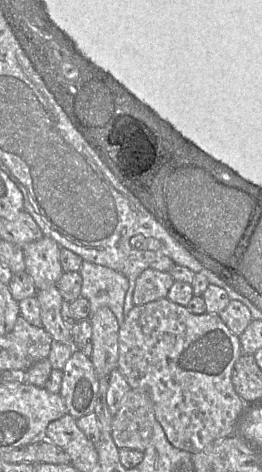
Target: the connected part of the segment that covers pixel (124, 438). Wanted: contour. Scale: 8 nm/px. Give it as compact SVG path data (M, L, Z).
M130 389L112 417L111 437L118 449L144 452L152 437L155 421L150 396L145 392Z

